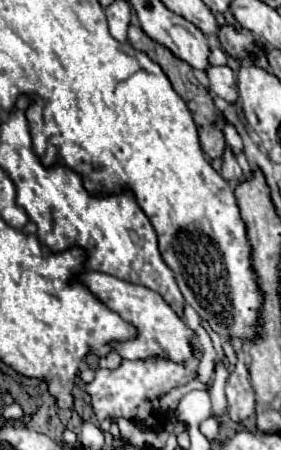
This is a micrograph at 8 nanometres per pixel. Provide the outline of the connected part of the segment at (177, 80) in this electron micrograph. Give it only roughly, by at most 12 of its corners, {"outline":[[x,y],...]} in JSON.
{"outline":[[139,26],[129,42],[163,68],[187,102],[211,160],[225,152],[223,116],[187,62]]}

